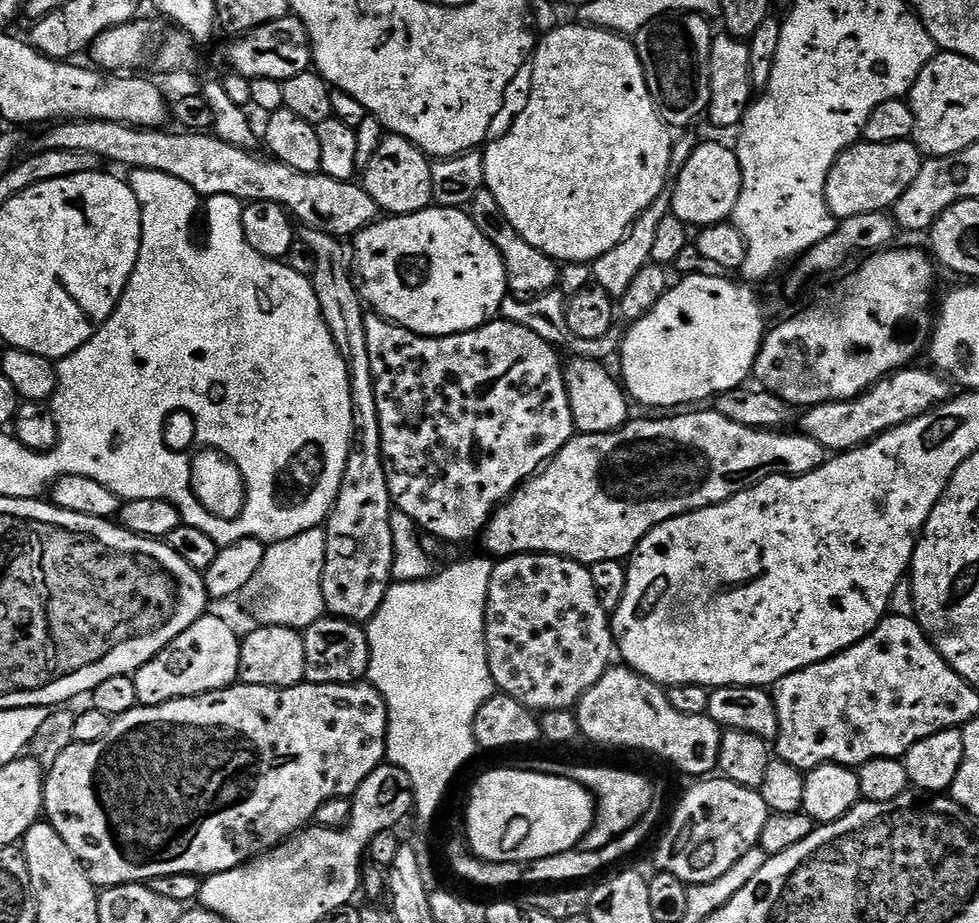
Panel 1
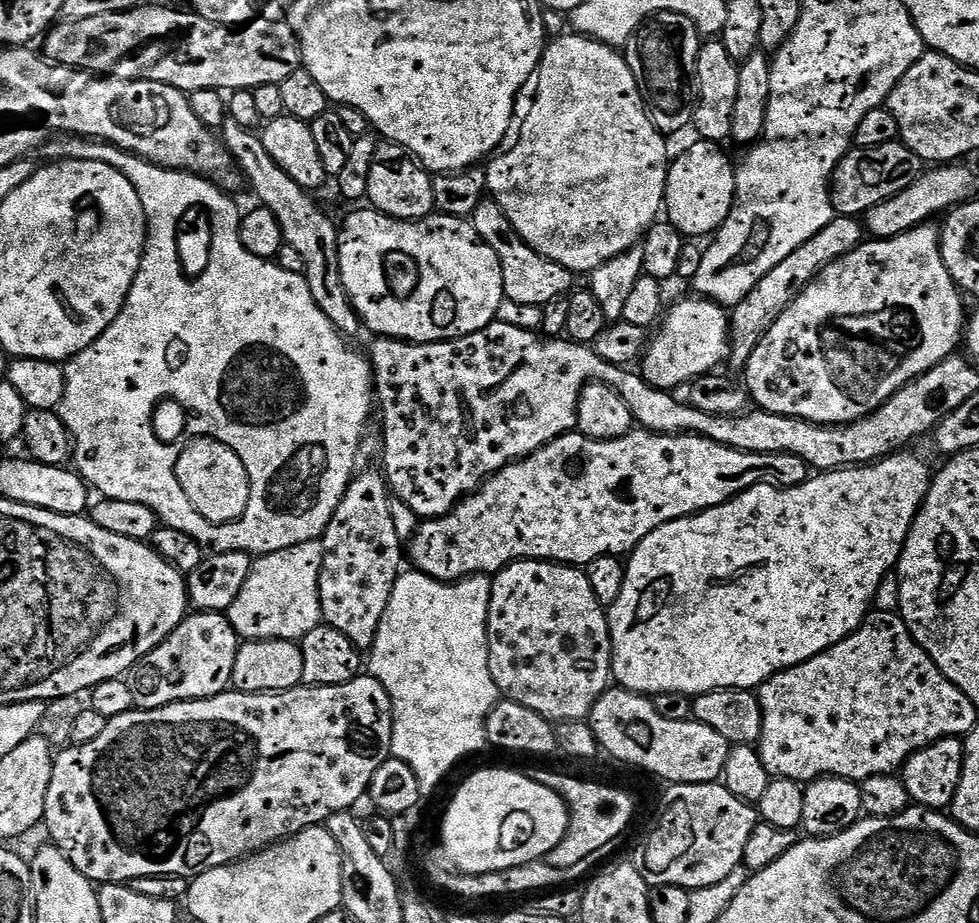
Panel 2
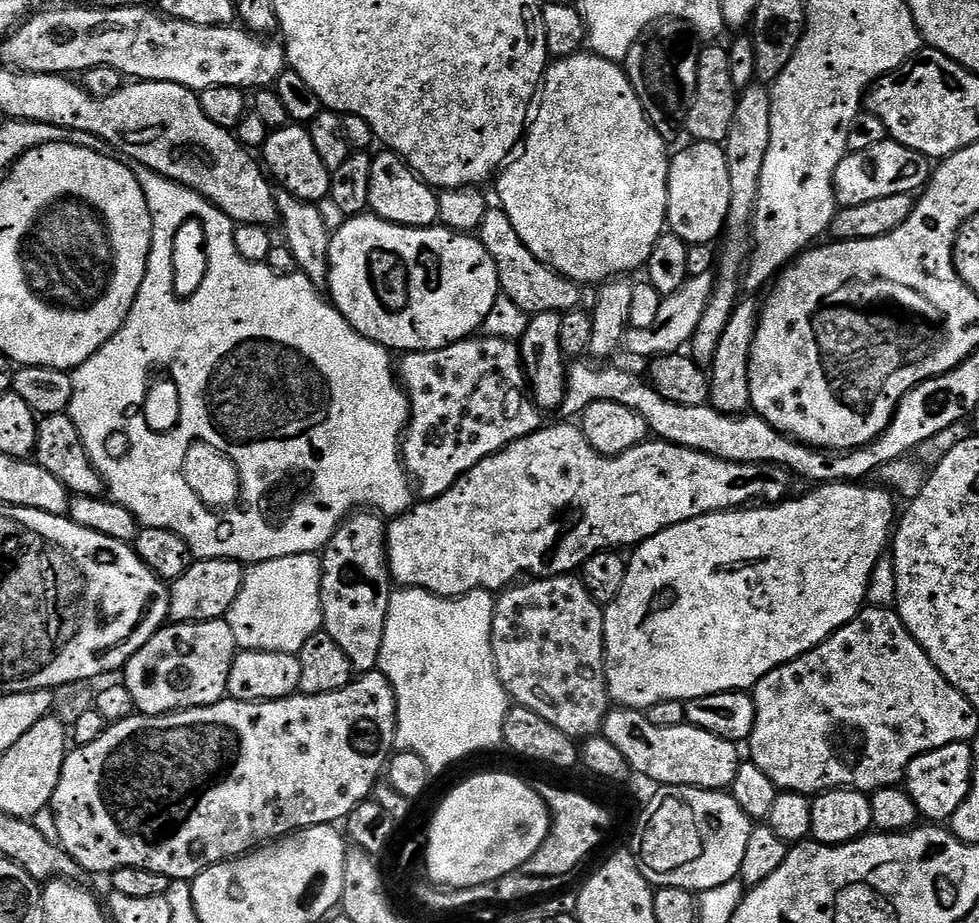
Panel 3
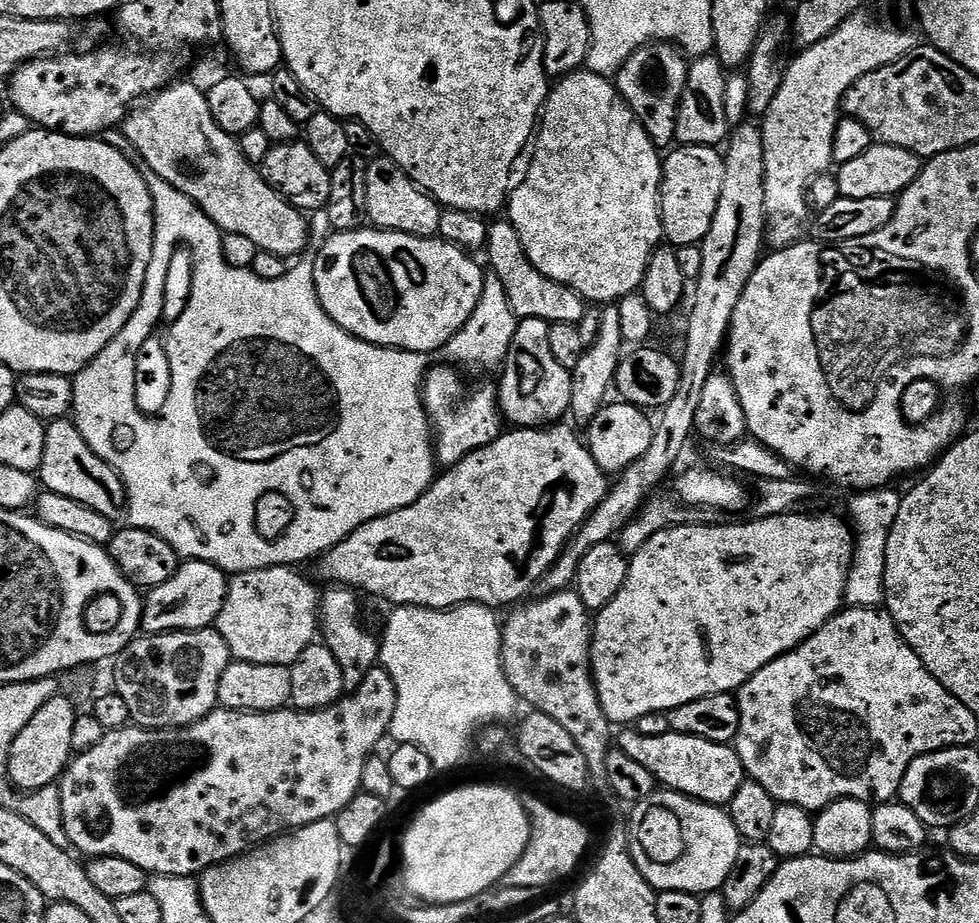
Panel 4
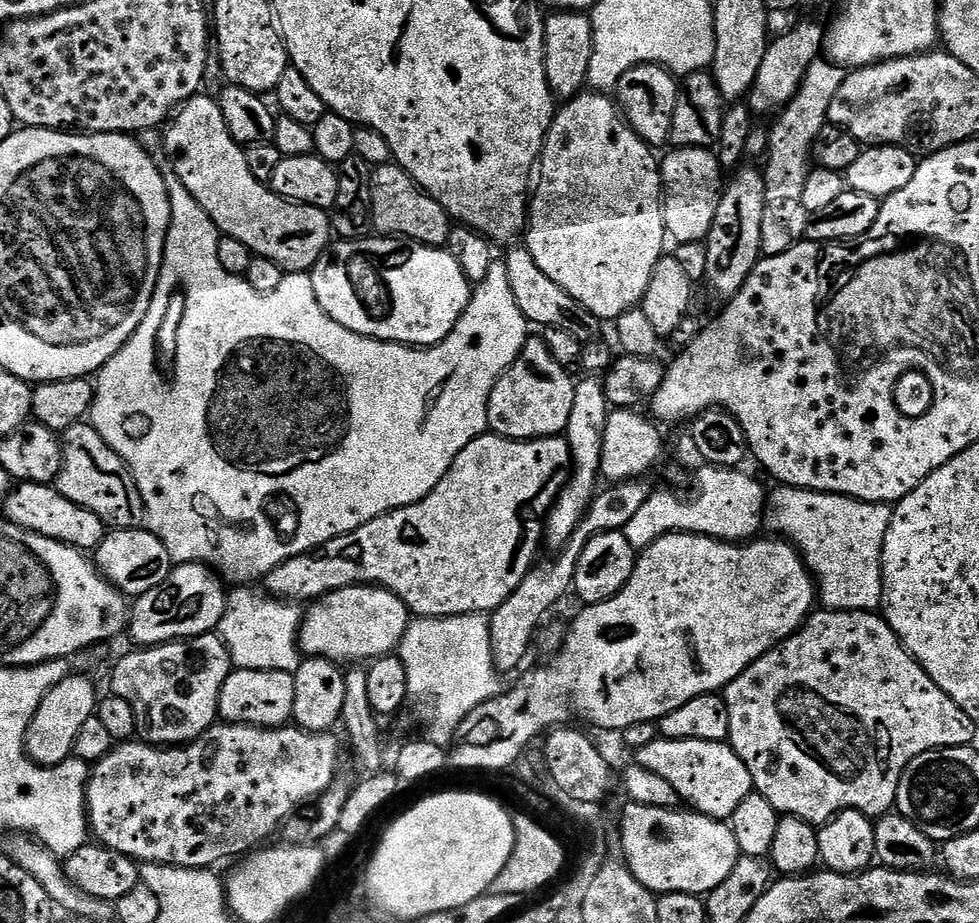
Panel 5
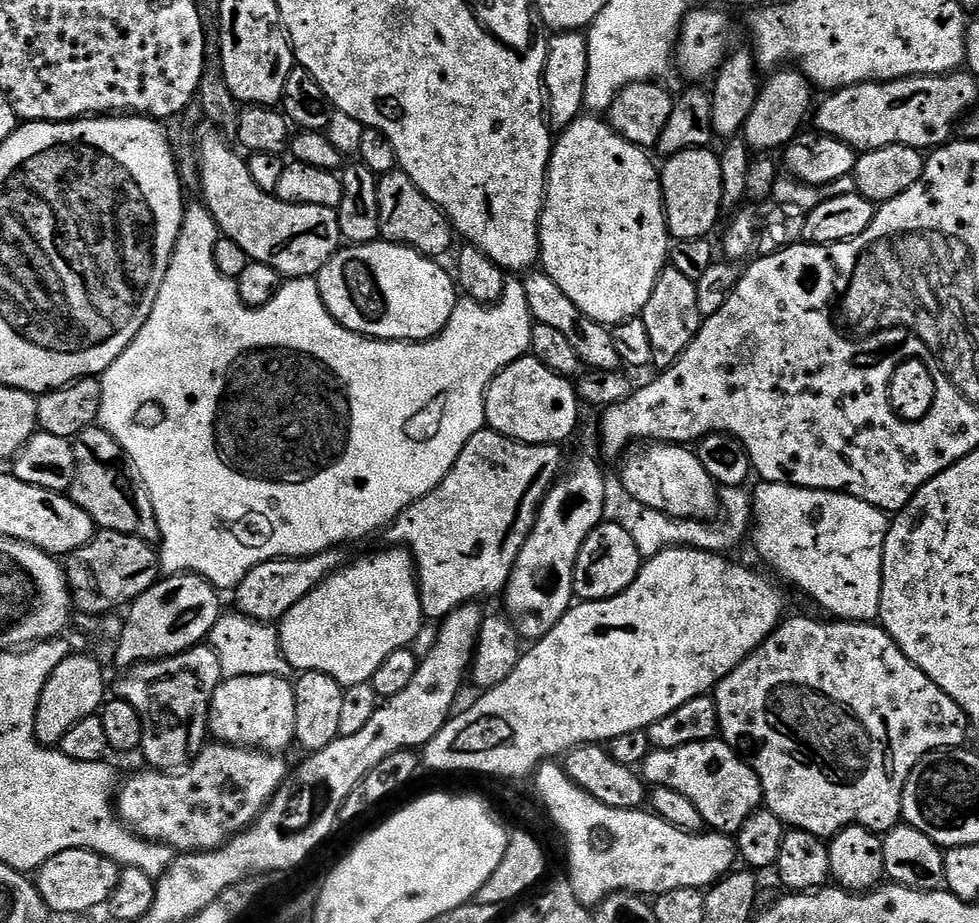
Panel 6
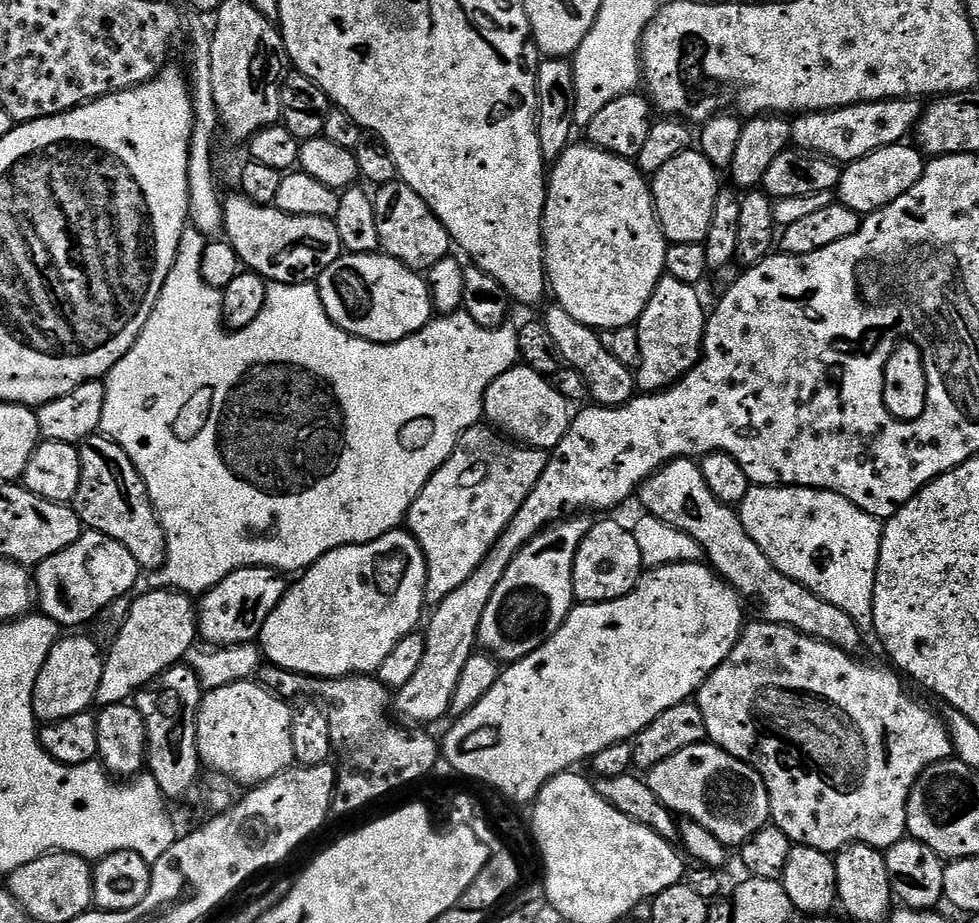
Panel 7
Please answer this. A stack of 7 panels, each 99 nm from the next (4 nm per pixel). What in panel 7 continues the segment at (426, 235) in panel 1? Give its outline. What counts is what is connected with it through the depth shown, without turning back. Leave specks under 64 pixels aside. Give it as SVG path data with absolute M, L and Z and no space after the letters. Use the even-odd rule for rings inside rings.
M380 252L370 254L341 254L318 277L322 306L334 324L363 340L375 344L393 344L421 332L434 318L432 291L427 279L417 269L408 268L401 260L385 256Z

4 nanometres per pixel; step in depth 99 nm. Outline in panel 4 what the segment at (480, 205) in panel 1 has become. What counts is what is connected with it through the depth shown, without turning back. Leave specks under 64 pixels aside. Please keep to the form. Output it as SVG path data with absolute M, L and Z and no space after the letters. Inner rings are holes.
M501 218L497 224L493 223L488 229L488 243L486 253L488 260L492 263L491 271L506 286L506 298L510 298L510 306L516 311L520 318L538 318L544 320L547 324L557 324L563 320L573 322L583 321L584 307L586 301L584 297L579 296L574 290L546 278L530 262L526 250L522 246L522 238L518 230L514 230L511 220Z

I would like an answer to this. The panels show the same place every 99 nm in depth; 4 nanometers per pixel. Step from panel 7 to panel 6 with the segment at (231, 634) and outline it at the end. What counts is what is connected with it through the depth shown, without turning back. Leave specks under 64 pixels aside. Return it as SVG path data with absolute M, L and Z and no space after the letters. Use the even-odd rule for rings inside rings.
M327 548L325 552L316 552L313 556L267 560L254 566L234 589L236 604L240 607L237 608L239 615L261 622L283 620L295 604L310 594L310 590L314 590L331 572L345 563L346 557L342 553L340 548Z

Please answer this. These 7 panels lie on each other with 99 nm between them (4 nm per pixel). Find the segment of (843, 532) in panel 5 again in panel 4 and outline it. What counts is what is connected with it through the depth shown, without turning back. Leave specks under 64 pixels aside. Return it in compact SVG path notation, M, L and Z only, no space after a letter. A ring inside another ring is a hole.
M891 487L879 490L864 490L848 504L848 512L851 527L855 532L854 551L851 553L851 567L848 570L848 581L844 595L849 605L858 608L876 608L884 604L884 575L886 574L886 542L890 538L890 530L894 526L894 518L898 518L900 509L901 493L893 490Z

